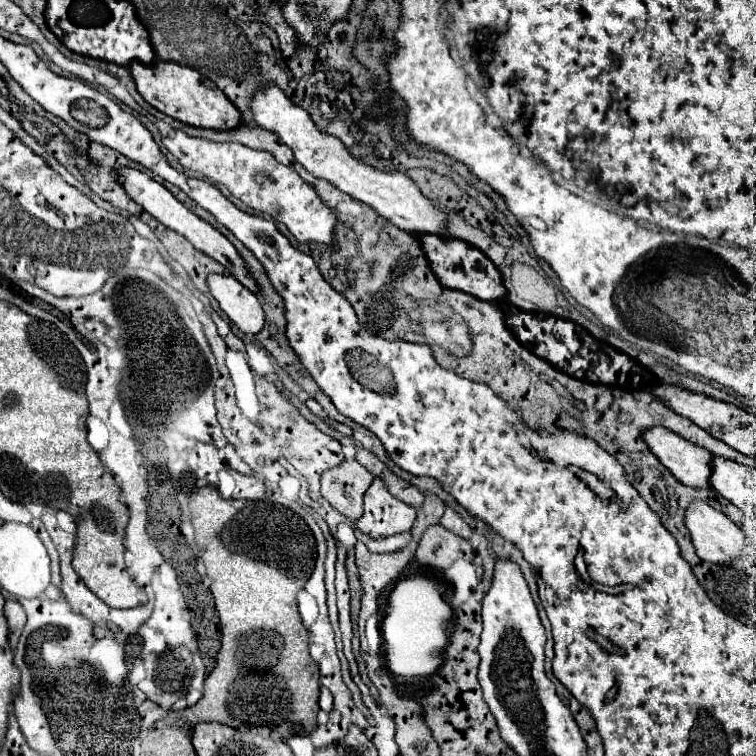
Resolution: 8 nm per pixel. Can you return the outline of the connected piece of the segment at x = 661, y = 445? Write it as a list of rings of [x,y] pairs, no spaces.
[[[652,427],[644,431],[644,441],[660,463],[674,473],[674,477],[694,489],[712,489],[712,453],[686,441],[684,437],[664,429]]]

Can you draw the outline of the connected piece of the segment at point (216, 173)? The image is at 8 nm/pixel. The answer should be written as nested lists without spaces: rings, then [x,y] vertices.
[[[186,135],[186,153],[176,153],[176,159],[190,173],[202,175],[210,181],[220,181],[248,207],[284,223],[298,243],[316,241],[332,245],[334,227],[338,225],[334,211],[320,199],[314,185],[306,183],[290,165],[278,163],[268,151],[252,149],[242,143],[214,143]]]

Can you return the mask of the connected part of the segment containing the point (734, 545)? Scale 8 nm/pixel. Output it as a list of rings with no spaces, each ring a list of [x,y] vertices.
[[[694,501],[692,507],[686,509],[684,521],[700,559],[730,565],[742,557],[746,545],[742,529],[708,503]]]

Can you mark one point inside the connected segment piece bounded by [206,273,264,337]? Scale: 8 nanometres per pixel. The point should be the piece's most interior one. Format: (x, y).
(242, 307)

